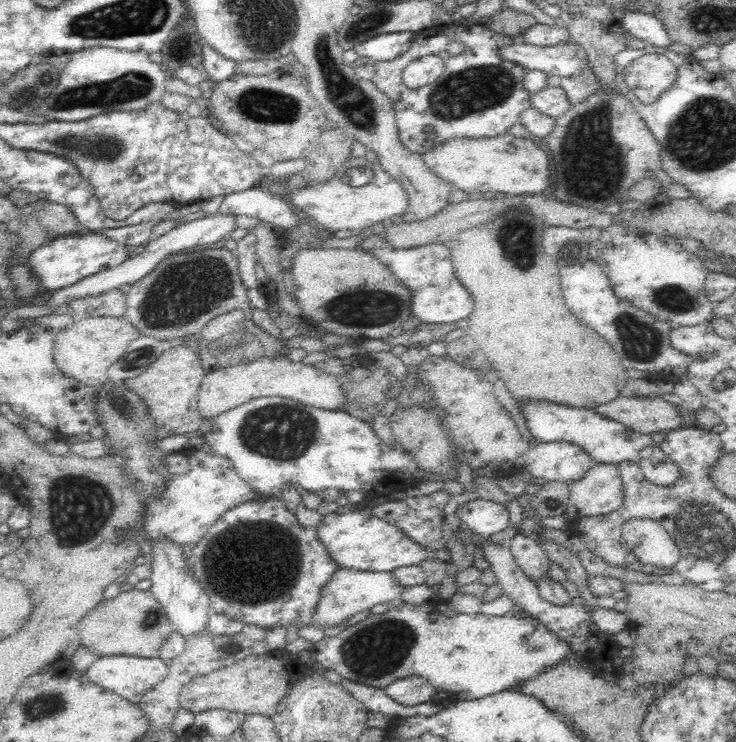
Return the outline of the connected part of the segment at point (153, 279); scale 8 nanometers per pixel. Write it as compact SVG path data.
M226 246L166 256L152 272L133 282L125 297L124 318L141 332L141 336L154 336L158 340L178 340L188 334L199 336L212 318L230 310L248 311L251 306L248 287L240 278L239 258Z

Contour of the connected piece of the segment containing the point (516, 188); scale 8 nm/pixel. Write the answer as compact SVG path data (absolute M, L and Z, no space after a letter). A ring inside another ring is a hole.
M510 132L492 138L450 138L432 146L421 157L441 179L473 196L488 190L498 195L540 195L552 184L548 154L533 138L518 138Z

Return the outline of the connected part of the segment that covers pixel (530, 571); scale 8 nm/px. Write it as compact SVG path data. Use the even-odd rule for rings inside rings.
M516 532L508 548L512 552L516 564L524 571L528 579L536 582L548 574L550 560L548 553L539 546L539 542L532 540L522 533Z

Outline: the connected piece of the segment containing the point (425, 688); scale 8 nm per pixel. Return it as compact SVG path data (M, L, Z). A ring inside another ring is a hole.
M420 675L395 680L392 684L388 684L385 690L392 700L406 706L431 703L432 697L437 694L430 681Z

